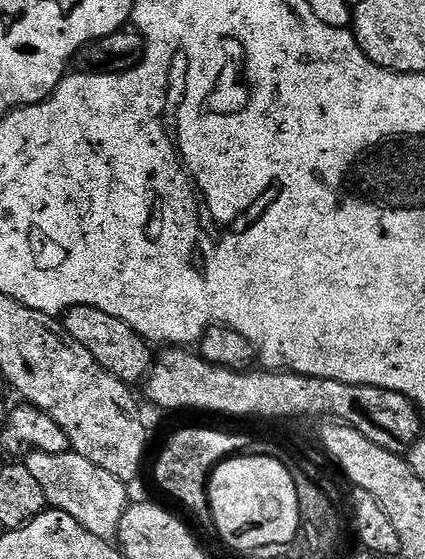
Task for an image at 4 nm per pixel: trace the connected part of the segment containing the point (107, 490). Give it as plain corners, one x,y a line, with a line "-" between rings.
34,450
24,456
23,464
27,472
31,472
35,481
43,487
43,496
52,509
67,512
71,520
79,520
79,524
83,524
91,536
116,539
119,520
123,520
123,512
131,504
130,487
126,483
111,476
111,472
103,472
99,464
91,464
91,460
72,452
44,454

